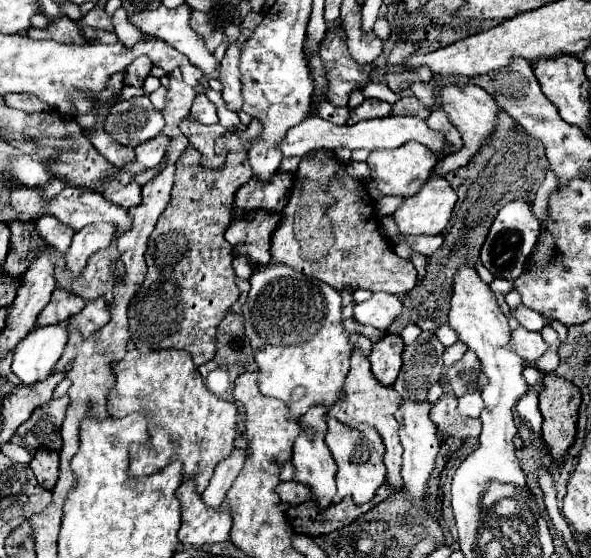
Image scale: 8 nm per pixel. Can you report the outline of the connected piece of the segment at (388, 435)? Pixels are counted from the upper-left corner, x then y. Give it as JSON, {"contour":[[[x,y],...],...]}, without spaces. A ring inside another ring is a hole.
{"contour":[[[354,351],[352,353],[352,359],[350,359],[350,371],[348,371],[348,377],[344,381],[344,387],[342,387],[342,393],[340,393],[340,399],[336,401],[336,405],[328,411],[328,417],[332,419],[338,419],[340,423],[348,425],[348,427],[358,427],[358,425],[370,425],[378,431],[378,435],[382,437],[382,443],[386,447],[386,453],[384,453],[384,465],[388,469],[388,475],[386,475],[386,483],[394,489],[394,493],[402,493],[402,477],[400,477],[400,463],[402,463],[402,449],[400,449],[400,439],[398,439],[398,429],[400,429],[400,423],[396,419],[396,411],[398,407],[402,405],[402,397],[392,389],[392,387],[384,387],[380,385],[372,371],[370,371],[370,361]]]}

